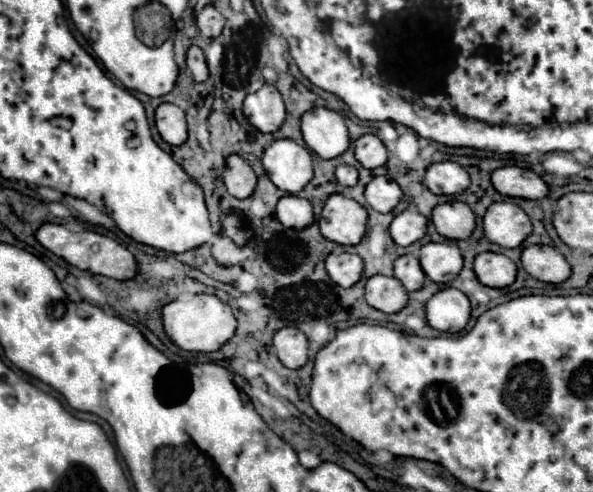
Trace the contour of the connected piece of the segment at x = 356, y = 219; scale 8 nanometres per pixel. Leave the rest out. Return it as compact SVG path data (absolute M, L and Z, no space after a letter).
M330 195L322 207L320 233L338 245L356 245L364 237L368 213L354 199Z

